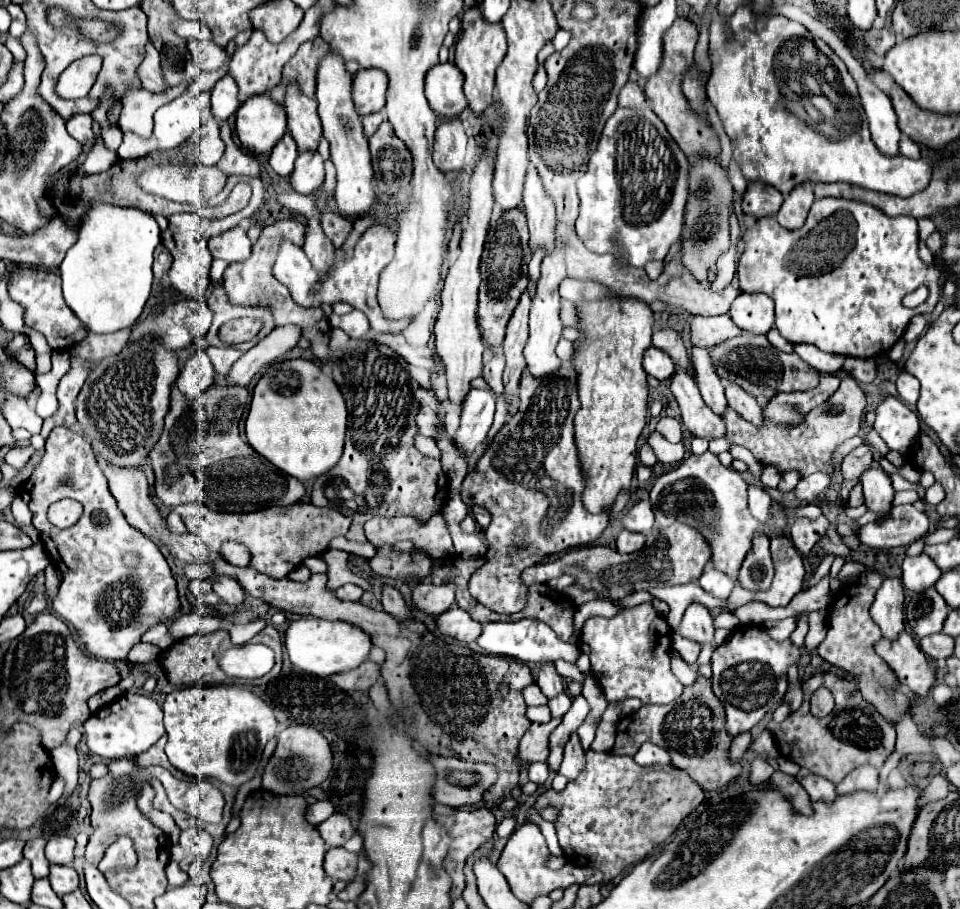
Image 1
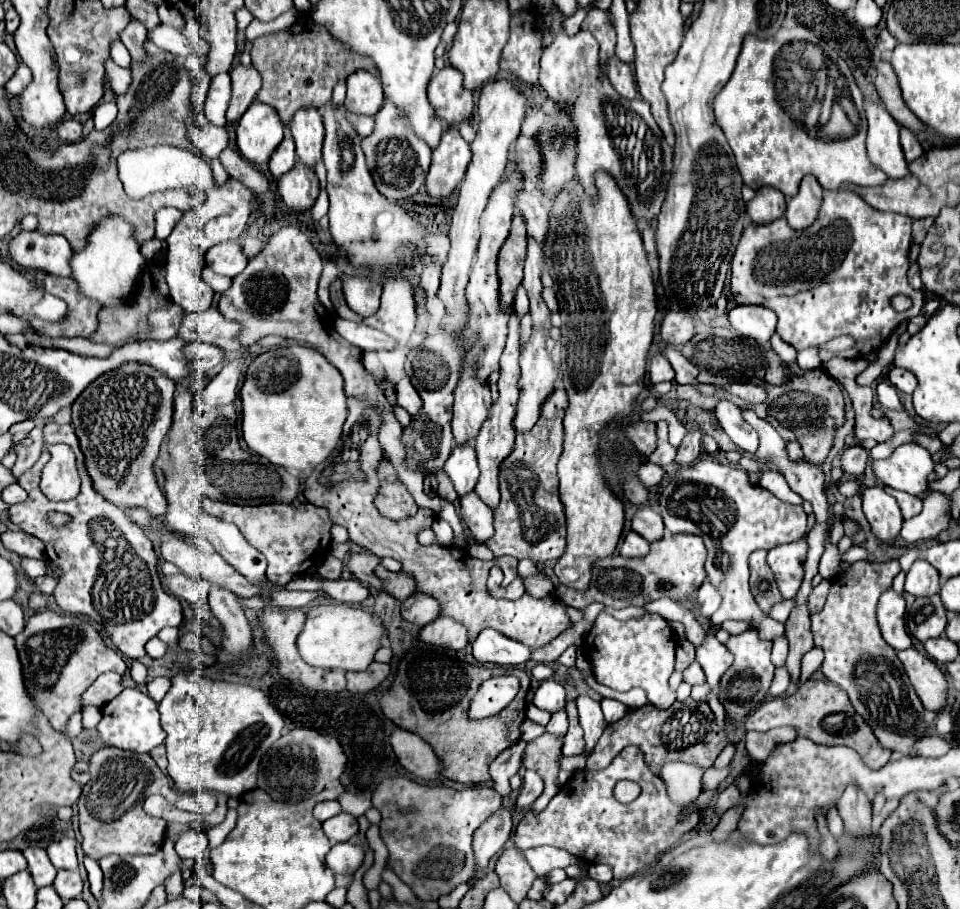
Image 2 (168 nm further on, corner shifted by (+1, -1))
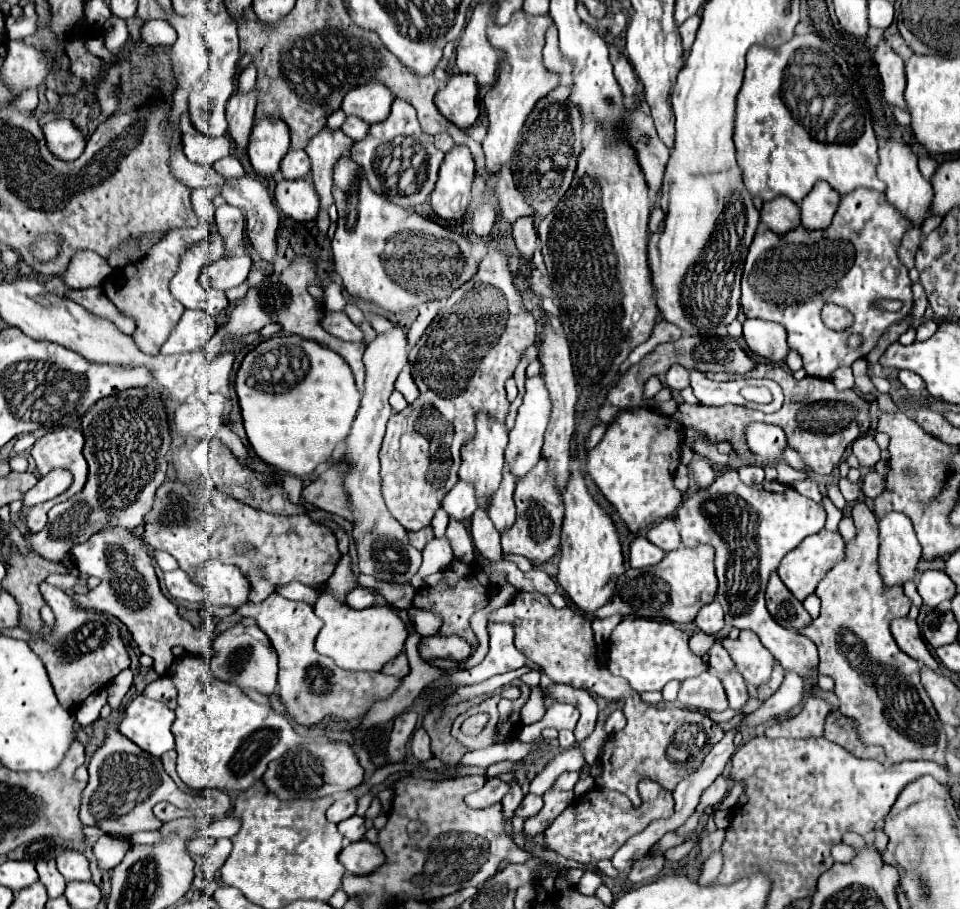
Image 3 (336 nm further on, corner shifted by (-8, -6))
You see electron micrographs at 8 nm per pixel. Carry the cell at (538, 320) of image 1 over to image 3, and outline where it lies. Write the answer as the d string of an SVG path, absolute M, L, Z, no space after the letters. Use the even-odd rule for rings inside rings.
M532 377L526 379L526 395L524 395L524 403L518 409L518 417L516 417L516 425L510 431L510 443L506 447L504 459L506 463L512 467L512 473L516 477L526 475L540 459L540 451L542 451L542 441L544 441L544 431L548 427L550 421L550 393L546 391L546 385L542 381L542 377Z

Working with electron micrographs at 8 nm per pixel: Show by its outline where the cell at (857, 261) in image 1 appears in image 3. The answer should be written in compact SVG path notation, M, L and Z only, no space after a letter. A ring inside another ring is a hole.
M858 187L840 199L832 225L822 231L822 239L818 239L820 233L810 233L804 227L796 227L784 235L776 235L770 229L758 231L750 245L746 267L742 273L740 303L742 303L744 315L782 323L788 331L788 347L800 353L800 357L804 359L806 373L812 377L822 377L822 379L830 377L838 367L852 365L856 359L866 357L876 347L878 339L888 331L892 323L910 315L912 305L914 305L912 291L910 291L912 281L908 277L908 269L898 259L900 239L910 227L912 227L910 219L904 217L898 209L894 209L882 191ZM888 269L892 269L894 273L890 275ZM880 299L898 299L904 303L904 307L898 313L890 313L876 305L876 301ZM824 303L836 303L848 309L854 315L854 325L844 331L830 331L820 319L820 311ZM850 333L860 333L864 337L864 345L856 351L846 347L846 339Z

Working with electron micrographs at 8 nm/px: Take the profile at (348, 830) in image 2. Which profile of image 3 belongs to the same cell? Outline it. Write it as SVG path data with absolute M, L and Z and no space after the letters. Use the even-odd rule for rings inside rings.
M352 815L338 823L338 831L344 835L346 841L360 841L360 839L364 839L364 833L366 833L364 819L358 815Z

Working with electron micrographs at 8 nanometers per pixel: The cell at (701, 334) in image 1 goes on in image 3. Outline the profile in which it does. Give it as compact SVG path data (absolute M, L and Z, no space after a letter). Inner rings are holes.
M658 321L656 327L654 327L654 331L652 331L652 337L630 353L630 357L622 363L618 373L621 375L627 371L630 365L636 365L636 363L638 363L644 355L648 355L656 345L660 345L660 343L670 343L670 341L678 341L680 337L682 337L682 331L680 331L676 325L672 325L672 323L668 323L668 321Z

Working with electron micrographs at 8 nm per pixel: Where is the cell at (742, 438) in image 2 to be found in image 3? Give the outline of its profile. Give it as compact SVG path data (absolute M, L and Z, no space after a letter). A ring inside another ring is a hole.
M748 423L746 425L746 445L758 457L768 461L776 461L780 451L784 449L784 431L776 425L768 423Z

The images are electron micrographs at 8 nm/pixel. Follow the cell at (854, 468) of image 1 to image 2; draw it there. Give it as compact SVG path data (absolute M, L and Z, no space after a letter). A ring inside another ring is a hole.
M859 444L845 448L841 454L841 466L851 476L861 476L867 468L867 462L869 462L869 452Z

